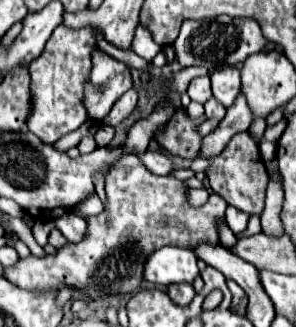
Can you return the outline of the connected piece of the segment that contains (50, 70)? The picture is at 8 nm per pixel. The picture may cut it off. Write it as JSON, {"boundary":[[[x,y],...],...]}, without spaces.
{"boundary":[[[58,26],[46,42],[42,54],[30,64],[32,108],[26,118],[26,126],[44,142],[54,144],[64,134],[74,132],[88,120],[84,106],[84,84],[90,80],[92,50],[98,48],[96,34],[102,34],[102,30],[94,26],[84,26],[80,30]]]}

